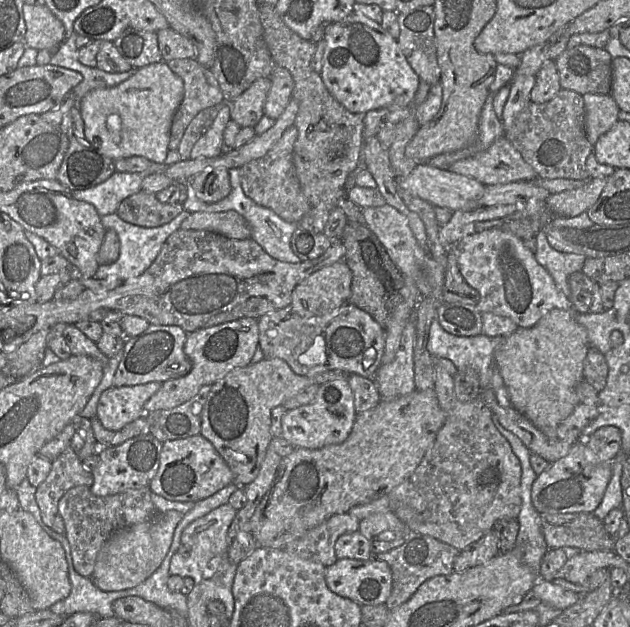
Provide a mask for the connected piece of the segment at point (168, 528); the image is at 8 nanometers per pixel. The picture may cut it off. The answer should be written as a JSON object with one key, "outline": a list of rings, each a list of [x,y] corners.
{"outline":[[[176,510],[157,512],[150,519],[115,530],[99,551],[91,576],[94,584],[107,592],[136,587],[149,578],[164,560],[174,531],[184,514]]]}

